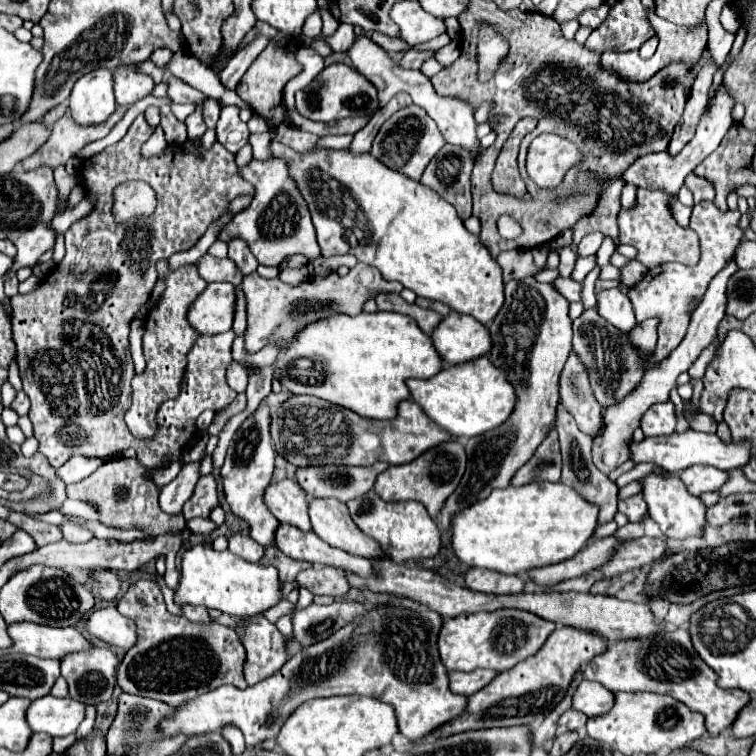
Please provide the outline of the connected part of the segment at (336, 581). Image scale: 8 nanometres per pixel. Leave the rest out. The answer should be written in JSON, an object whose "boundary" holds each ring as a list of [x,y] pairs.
{"boundary":[[[314,565],[296,577],[300,587],[310,589],[314,595],[332,595],[342,597],[350,591],[350,583],[346,575],[338,569],[330,569],[326,565]]]}

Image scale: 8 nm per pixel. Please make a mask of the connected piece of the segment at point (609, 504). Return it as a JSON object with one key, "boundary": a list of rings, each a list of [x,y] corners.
{"boundary":[[[560,403],[556,409],[556,421],[554,427],[558,431],[560,437],[560,449],[562,449],[562,483],[572,487],[574,491],[578,491],[582,497],[586,497],[590,503],[600,507],[600,515],[598,521],[606,523],[610,519],[614,519],[616,513],[616,503],[618,503],[618,485],[614,481],[608,479],[608,475],[602,475],[602,471],[598,471],[592,463],[590,457],[590,447],[592,447],[592,437],[586,437],[574,423],[574,417],[568,413],[568,409]]]}

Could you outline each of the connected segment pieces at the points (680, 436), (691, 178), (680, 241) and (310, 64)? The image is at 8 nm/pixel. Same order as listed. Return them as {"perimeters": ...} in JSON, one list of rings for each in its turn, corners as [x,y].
{"perimeters":[[[[688,429],[684,433],[672,433],[668,437],[648,437],[640,443],[632,443],[632,455],[630,457],[636,463],[652,461],[654,465],[658,465],[670,473],[680,473],[692,465],[712,465],[712,467],[728,471],[728,469],[744,467],[750,461],[750,443],[746,439],[724,443],[718,435]]],[[[690,173],[686,177],[686,187],[694,193],[694,203],[700,203],[700,201],[714,201],[714,185],[704,179],[704,177],[698,177],[694,173]]],[[[638,189],[638,207],[632,211],[620,211],[620,243],[634,245],[638,249],[638,261],[646,269],[654,269],[666,261],[678,261],[684,265],[696,265],[700,259],[700,246],[697,234],[691,228],[682,228],[670,215],[666,205],[672,195],[652,193]]],[[[300,47],[300,49],[294,53],[294,57],[296,57],[296,61],[302,65],[303,69],[301,73],[291,79],[283,89],[283,99],[287,111],[295,108],[295,93],[309,86],[325,67],[324,59],[322,59],[314,49]]]]}

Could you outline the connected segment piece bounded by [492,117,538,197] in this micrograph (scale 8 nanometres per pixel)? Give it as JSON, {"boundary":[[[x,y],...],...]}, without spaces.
{"boundary":[[[528,117],[528,119],[520,119],[518,125],[514,127],[514,131],[510,133],[508,141],[504,143],[500,155],[498,155],[498,161],[496,161],[496,167],[494,167],[494,173],[492,173],[492,185],[494,189],[498,189],[500,193],[510,193],[510,195],[522,195],[522,197],[528,197],[526,193],[526,185],[522,181],[522,177],[518,170],[519,147],[522,141],[522,137],[532,131],[536,127],[538,121],[534,121],[534,117]]]}

